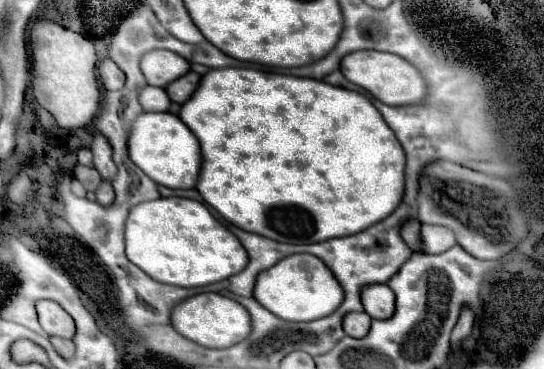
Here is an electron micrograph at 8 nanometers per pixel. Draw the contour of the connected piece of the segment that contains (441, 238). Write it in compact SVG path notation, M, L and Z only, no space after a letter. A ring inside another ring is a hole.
M422 225L420 235L422 235L422 253L428 253L428 255L442 253L452 245L456 245L454 233L450 233L450 229L440 225Z

